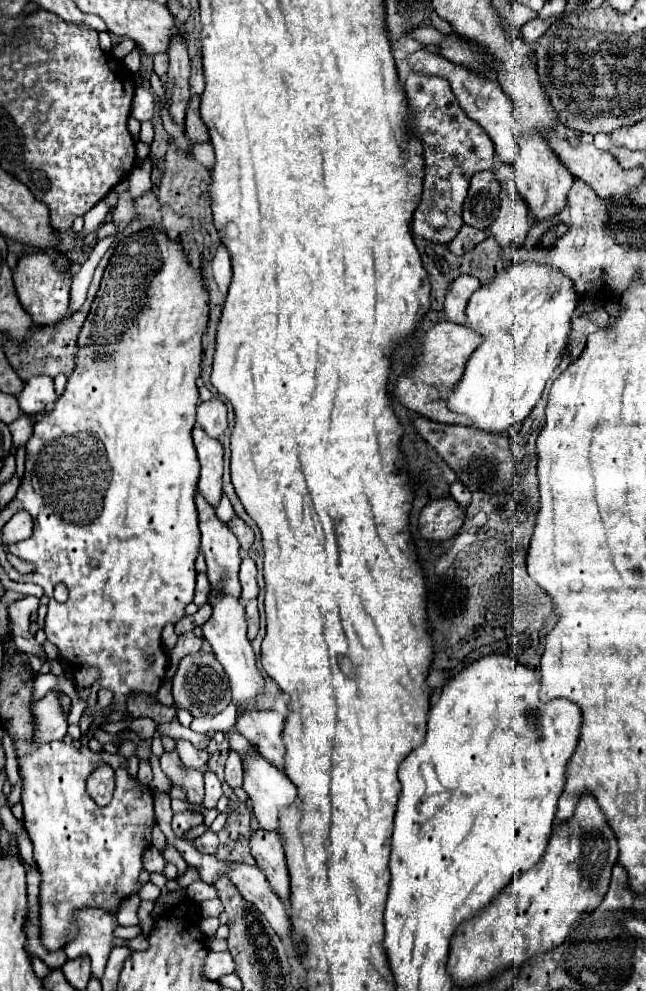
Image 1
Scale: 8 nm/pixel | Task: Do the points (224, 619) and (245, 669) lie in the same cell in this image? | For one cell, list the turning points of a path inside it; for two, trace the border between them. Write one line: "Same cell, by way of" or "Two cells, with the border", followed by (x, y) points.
Same cell, by way of (232, 631)

